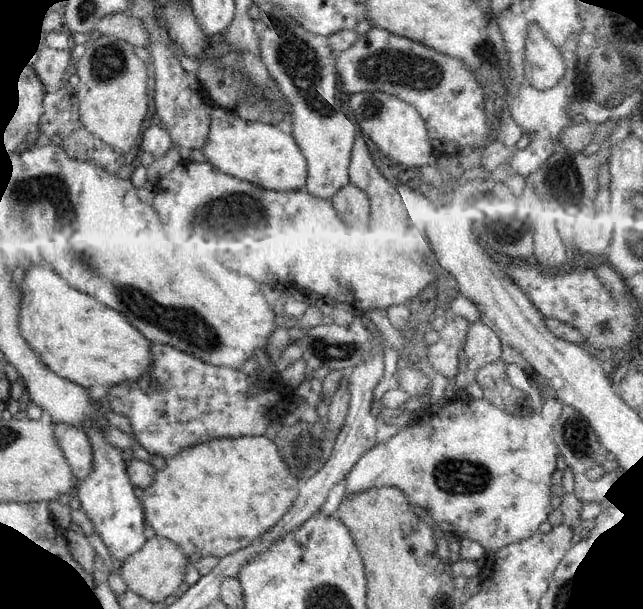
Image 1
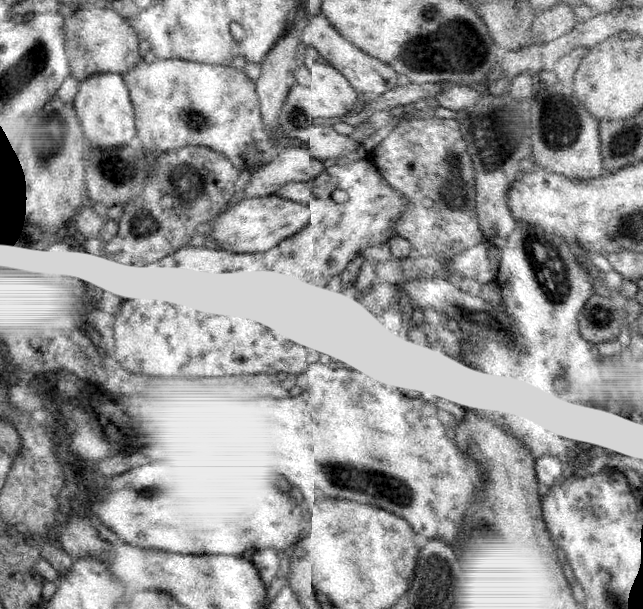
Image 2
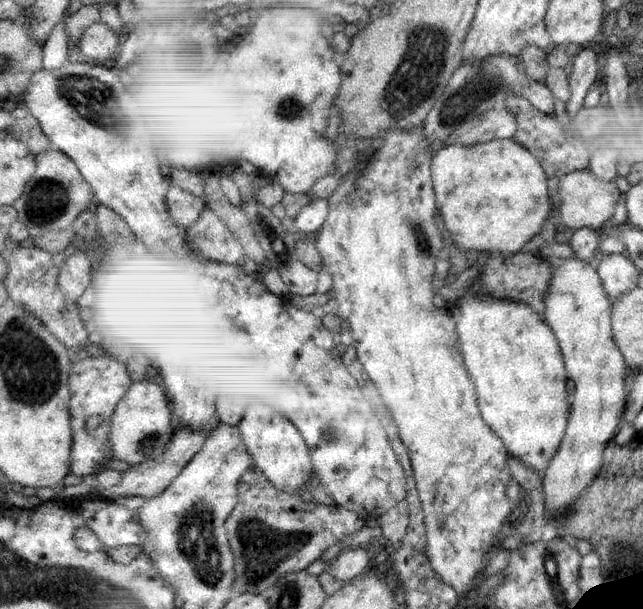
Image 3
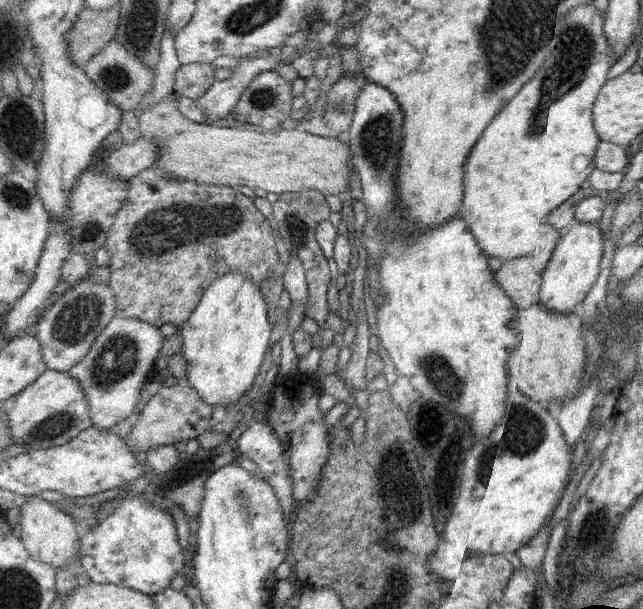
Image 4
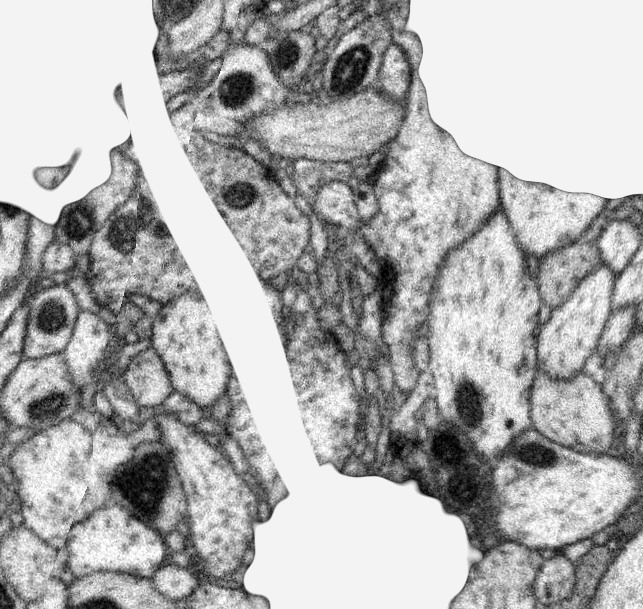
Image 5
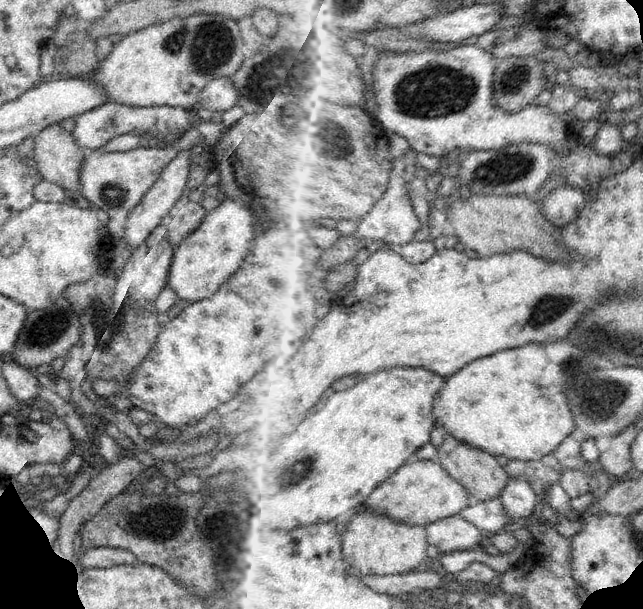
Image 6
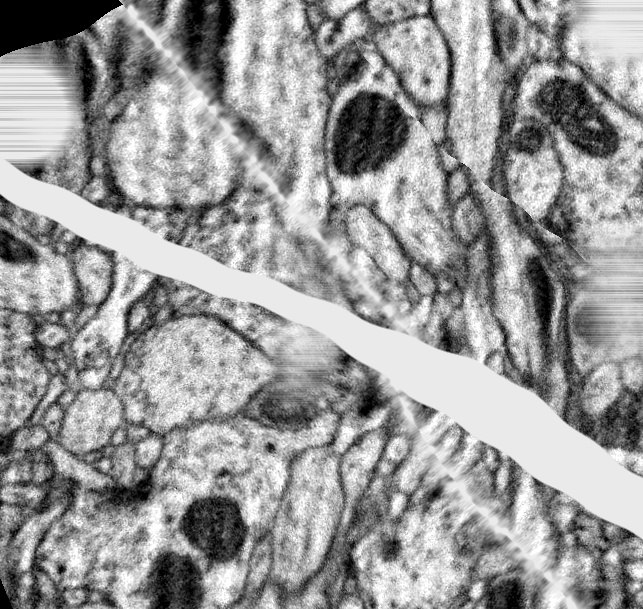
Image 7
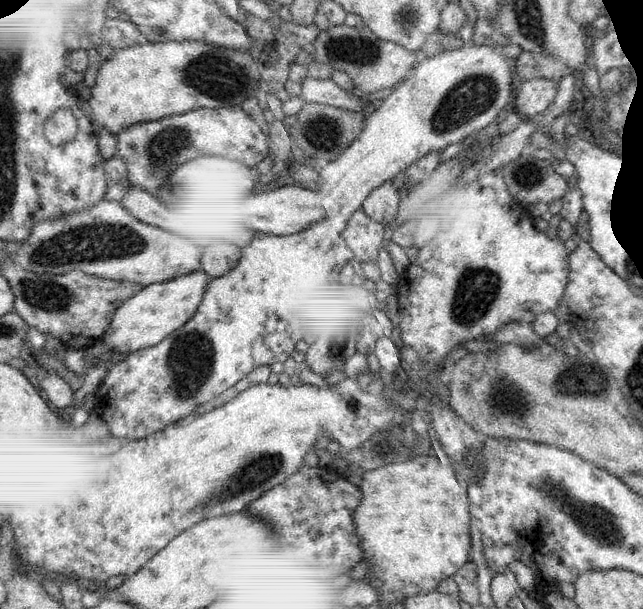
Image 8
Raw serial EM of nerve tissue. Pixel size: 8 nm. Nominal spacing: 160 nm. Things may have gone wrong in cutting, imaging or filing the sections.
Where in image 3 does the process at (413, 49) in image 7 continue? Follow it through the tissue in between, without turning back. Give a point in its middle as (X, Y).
(279, 446)

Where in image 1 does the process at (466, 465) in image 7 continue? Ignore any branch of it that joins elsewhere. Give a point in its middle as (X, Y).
(482, 348)

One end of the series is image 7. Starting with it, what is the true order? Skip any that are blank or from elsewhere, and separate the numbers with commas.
7, 1, 8, 3, 2, 6, 5, 4

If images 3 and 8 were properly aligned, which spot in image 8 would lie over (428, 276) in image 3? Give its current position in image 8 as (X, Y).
(340, 451)

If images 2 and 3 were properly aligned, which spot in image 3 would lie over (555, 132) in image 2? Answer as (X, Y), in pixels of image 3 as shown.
(54, 194)

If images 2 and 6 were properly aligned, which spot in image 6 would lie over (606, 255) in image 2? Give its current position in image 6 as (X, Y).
(478, 29)

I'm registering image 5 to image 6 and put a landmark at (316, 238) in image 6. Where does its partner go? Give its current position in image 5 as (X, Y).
(310, 265)

